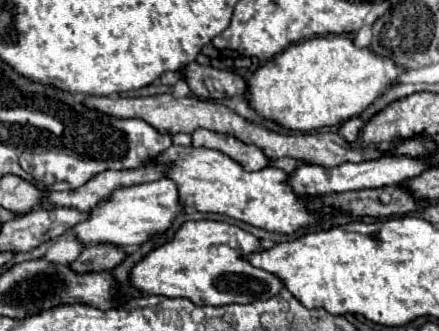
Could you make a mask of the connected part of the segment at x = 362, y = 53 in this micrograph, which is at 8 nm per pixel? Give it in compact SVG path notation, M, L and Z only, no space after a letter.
M319 36L291 44L281 54L245 76L247 88L243 96L261 118L275 122L291 132L309 132L335 126L361 114L385 88L391 86L391 80L399 74L403 74L403 68L395 66L393 60L381 58L367 48L355 48L347 36Z

